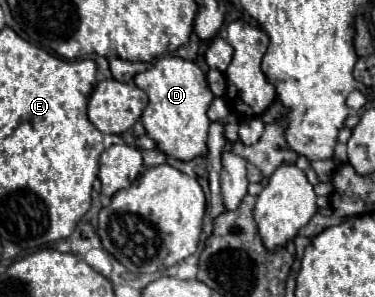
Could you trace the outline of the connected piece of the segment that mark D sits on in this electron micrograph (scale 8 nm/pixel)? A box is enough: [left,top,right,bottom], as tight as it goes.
[135,57,213,161]

